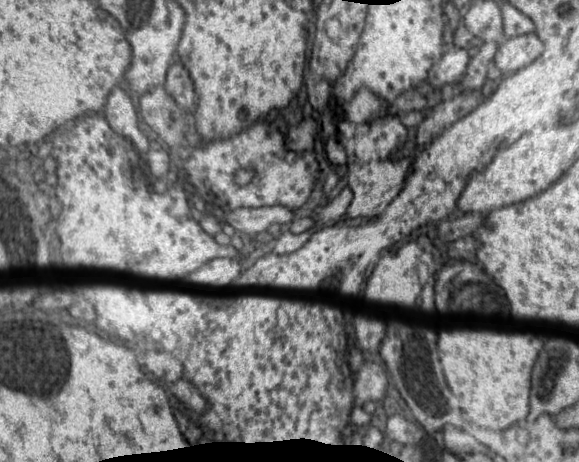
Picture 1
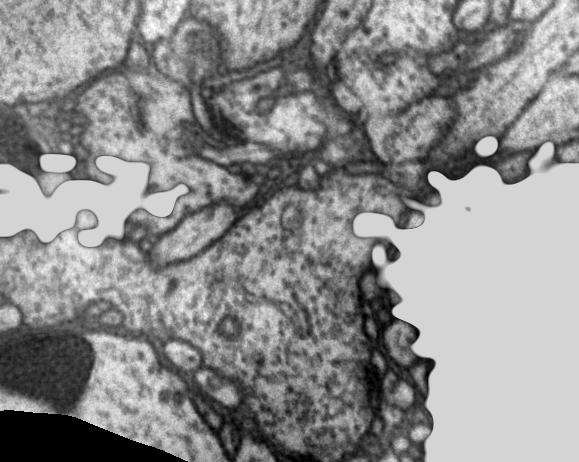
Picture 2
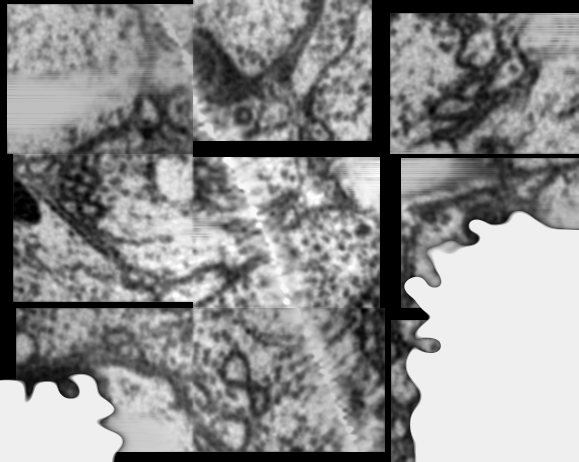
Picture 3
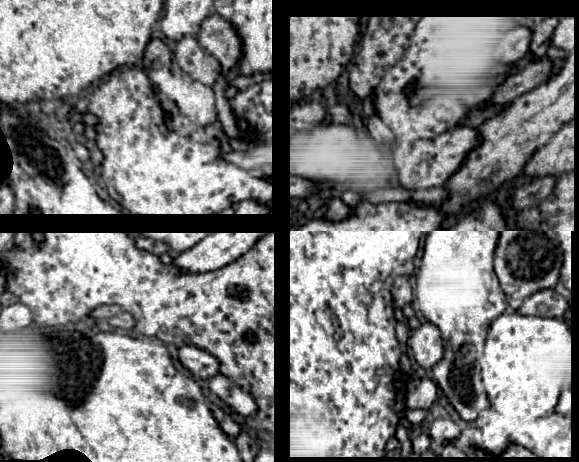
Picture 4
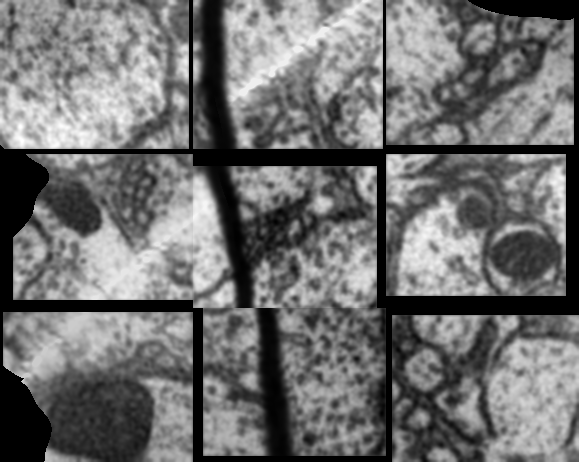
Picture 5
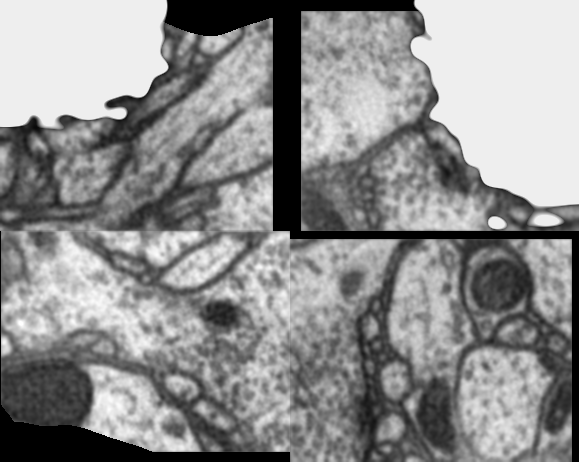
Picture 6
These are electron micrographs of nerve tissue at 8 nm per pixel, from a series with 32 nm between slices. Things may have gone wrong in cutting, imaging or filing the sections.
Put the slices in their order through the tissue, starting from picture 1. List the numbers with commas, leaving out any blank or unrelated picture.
1, 6, 4, 2, 5, 3

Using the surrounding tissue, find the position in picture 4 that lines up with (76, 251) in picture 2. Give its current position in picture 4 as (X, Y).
(90, 260)

